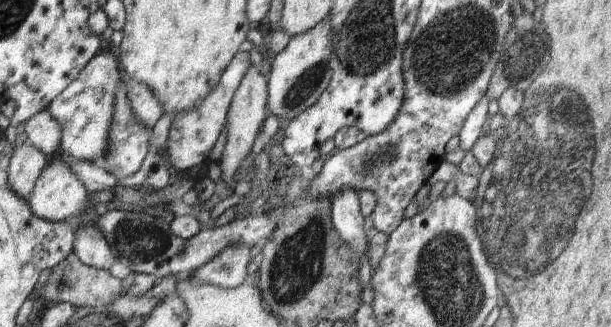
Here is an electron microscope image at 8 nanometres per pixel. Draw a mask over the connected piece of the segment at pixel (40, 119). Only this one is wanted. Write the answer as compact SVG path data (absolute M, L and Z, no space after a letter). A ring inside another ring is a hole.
M40 111L25 122L28 143L42 151L48 158L56 156L60 151L61 126L46 111Z

